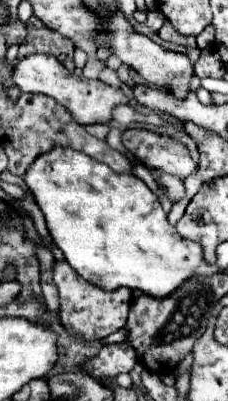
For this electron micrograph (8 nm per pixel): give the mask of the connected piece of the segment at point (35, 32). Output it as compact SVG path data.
M28 25L28 41L20 47L18 59L26 57L26 55L34 55L34 53L54 55L68 71L74 71L74 63L72 63L74 45L72 45L72 41L58 35L56 31L48 29L46 25L42 25L42 27Z

